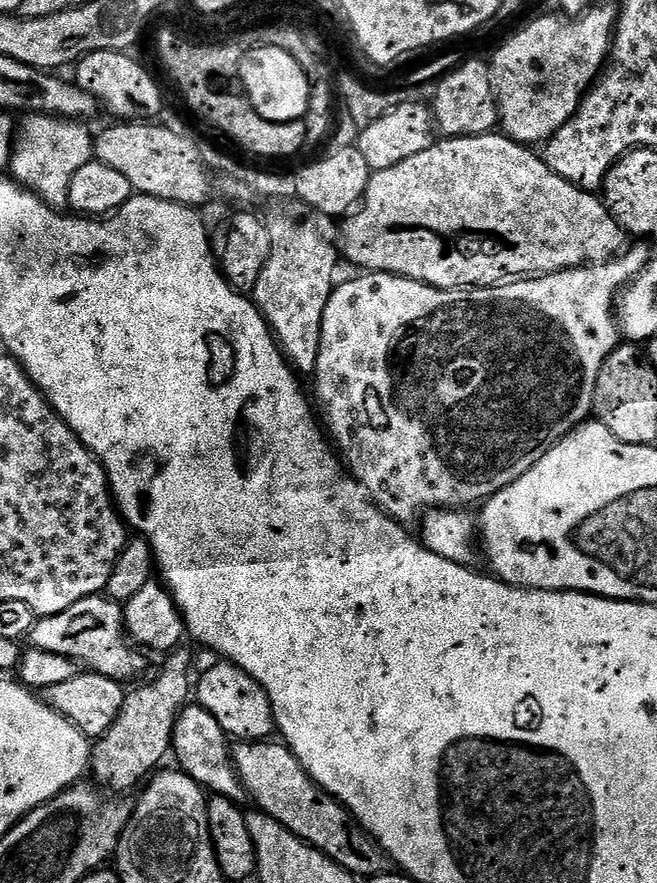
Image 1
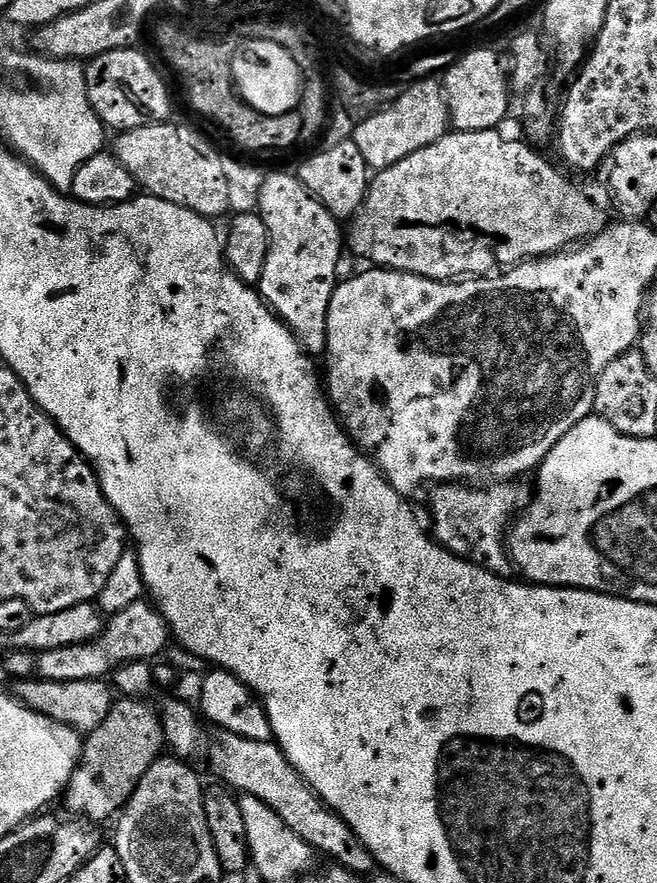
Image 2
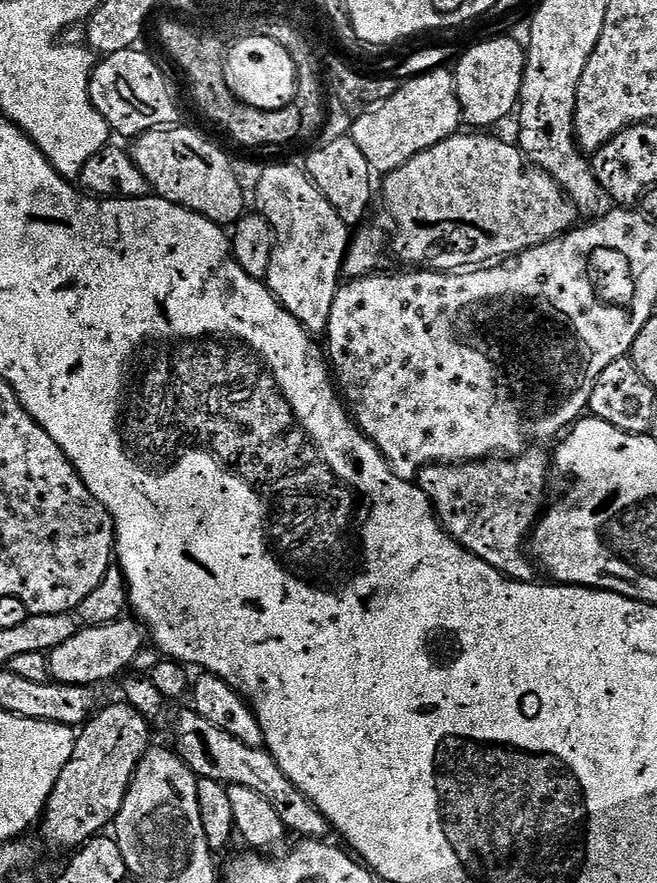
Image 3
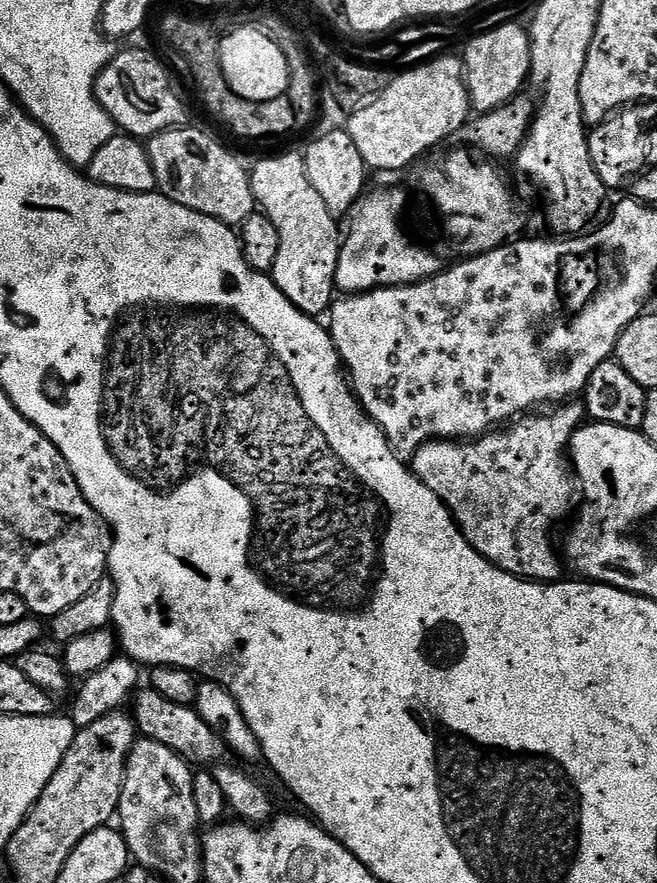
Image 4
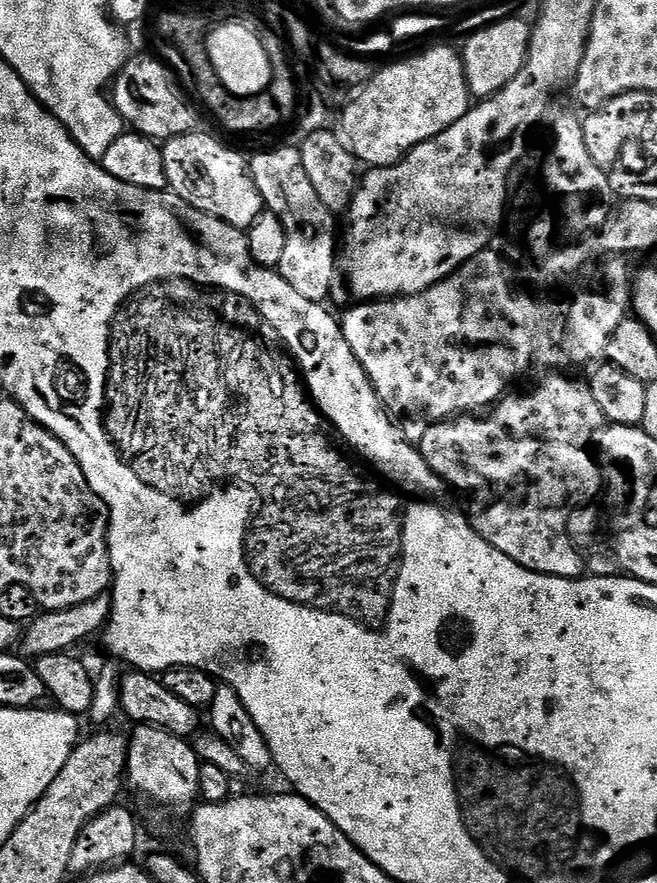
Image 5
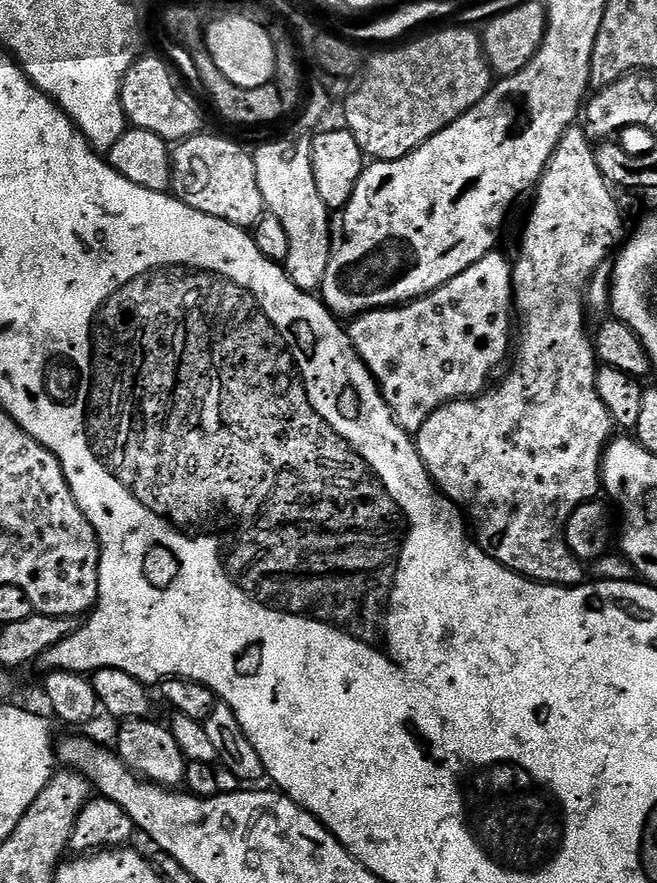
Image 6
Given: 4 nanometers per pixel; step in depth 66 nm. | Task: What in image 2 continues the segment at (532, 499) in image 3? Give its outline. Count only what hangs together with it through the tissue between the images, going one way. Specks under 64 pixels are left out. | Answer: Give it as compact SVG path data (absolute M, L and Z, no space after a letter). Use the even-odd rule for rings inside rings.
M497 482L487 486L435 485L431 489L432 520L436 523L435 539L455 556L463 556L480 568L487 568L495 576L511 577L514 565L506 547L506 537L514 517L521 511L518 485L516 482Z

